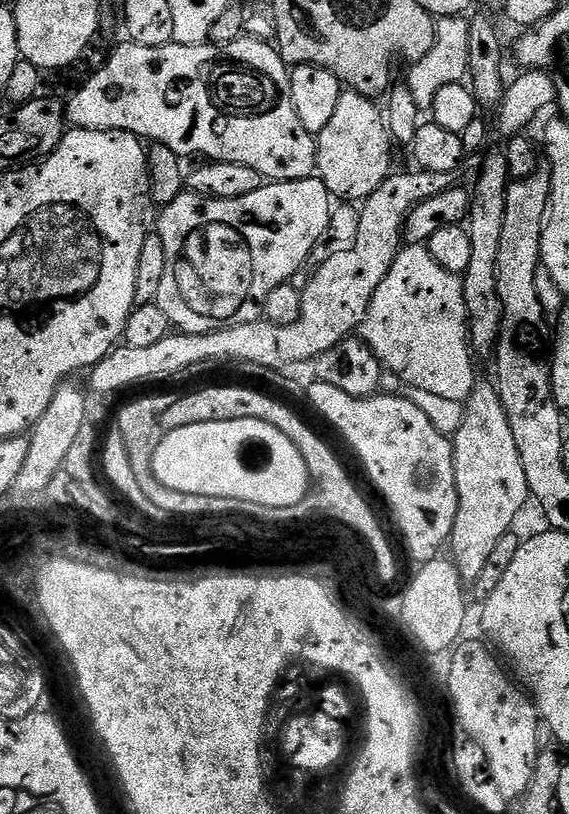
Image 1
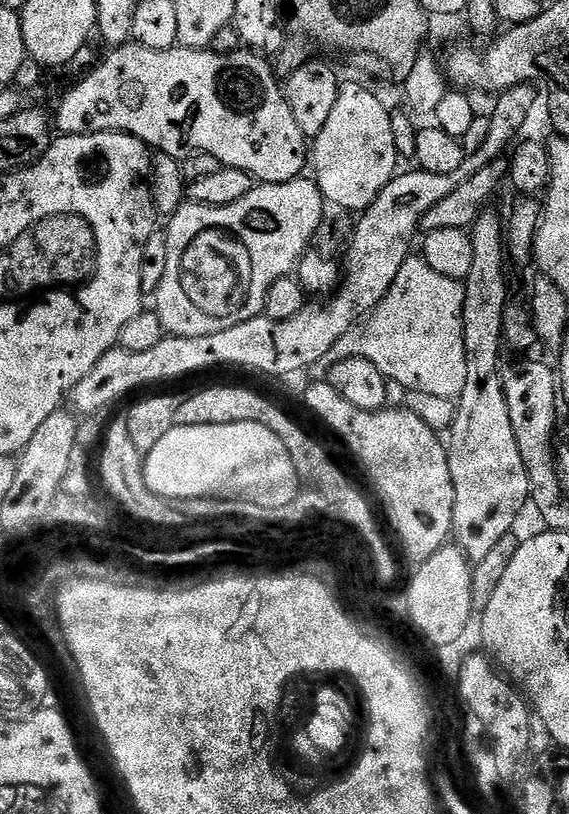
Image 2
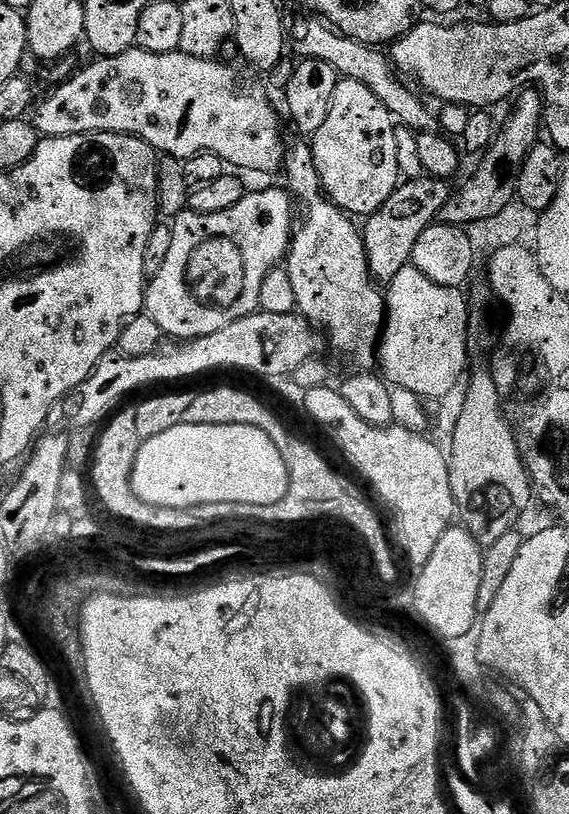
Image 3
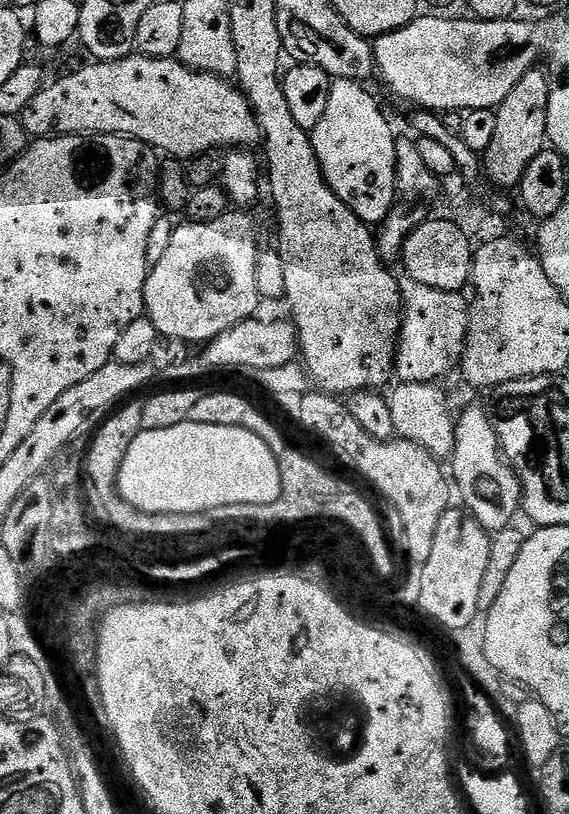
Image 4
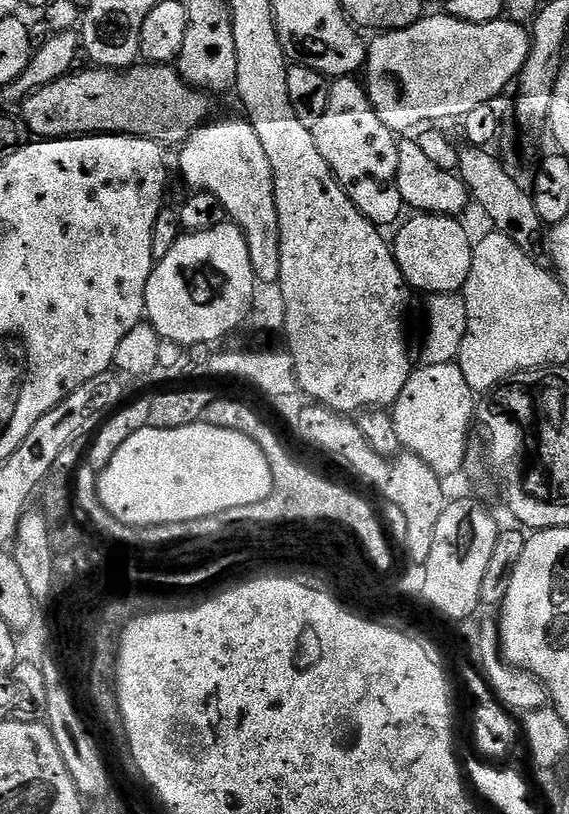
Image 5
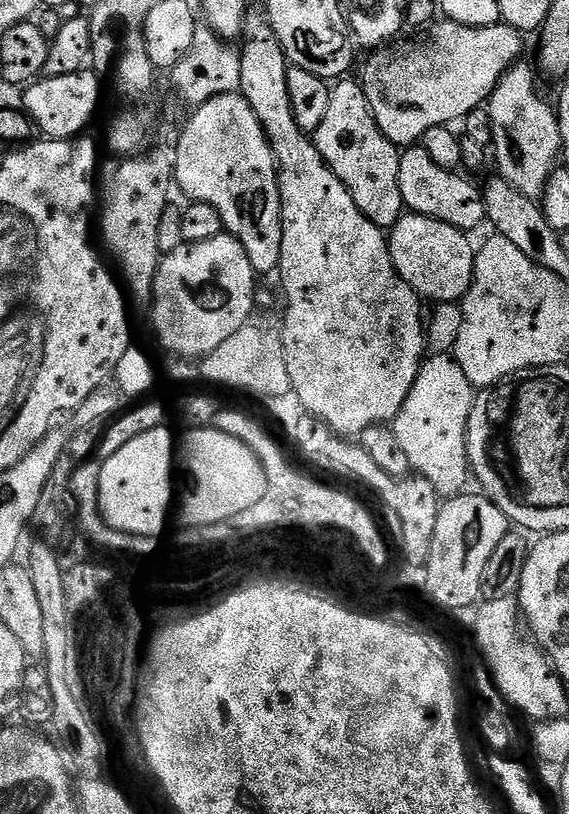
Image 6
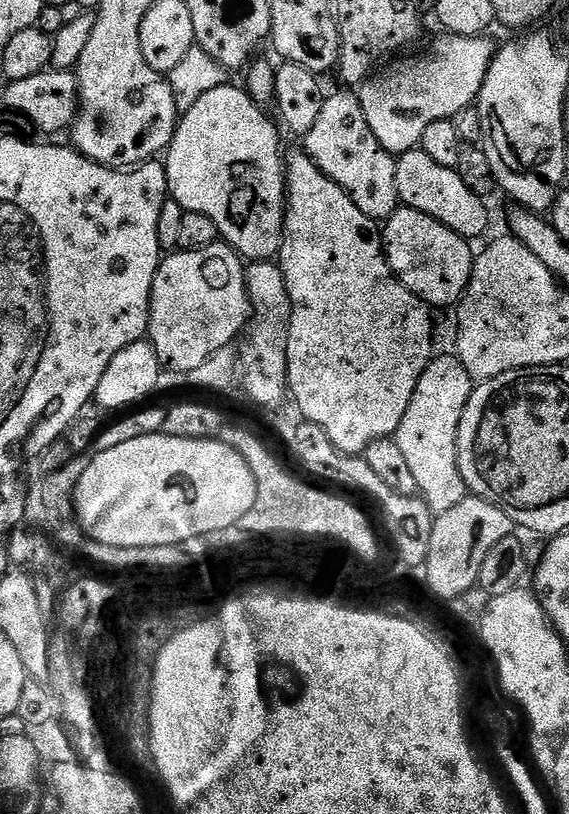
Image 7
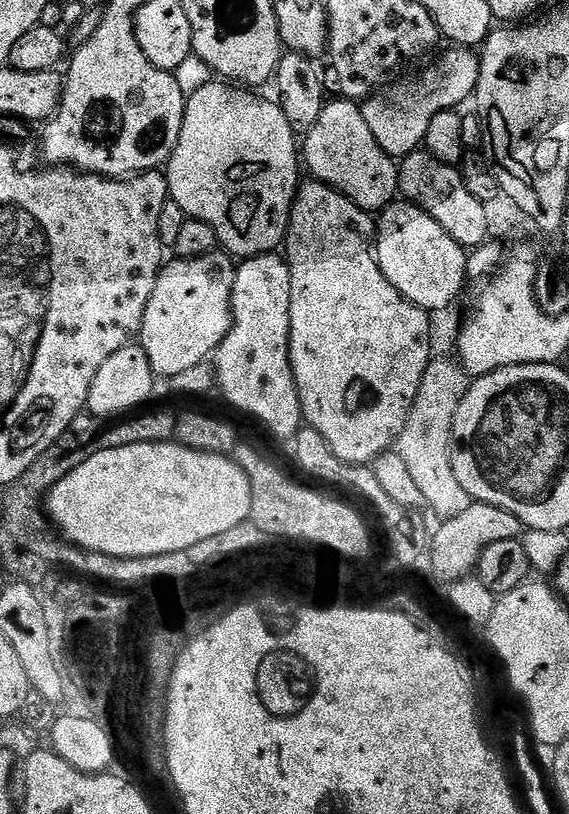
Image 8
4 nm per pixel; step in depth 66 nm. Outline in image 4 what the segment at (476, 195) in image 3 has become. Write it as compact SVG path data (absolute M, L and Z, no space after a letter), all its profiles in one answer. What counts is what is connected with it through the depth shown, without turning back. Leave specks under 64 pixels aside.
M537 66L531 68L506 94L506 98L500 103L499 108L495 109L498 118L498 126L494 133L494 139L490 141L490 146L482 153L482 168L494 183L500 188L519 189L522 182L522 174L526 174L526 166L538 158L540 152L545 151L548 138L548 107L550 106L550 86L548 85L548 74L543 67Z

